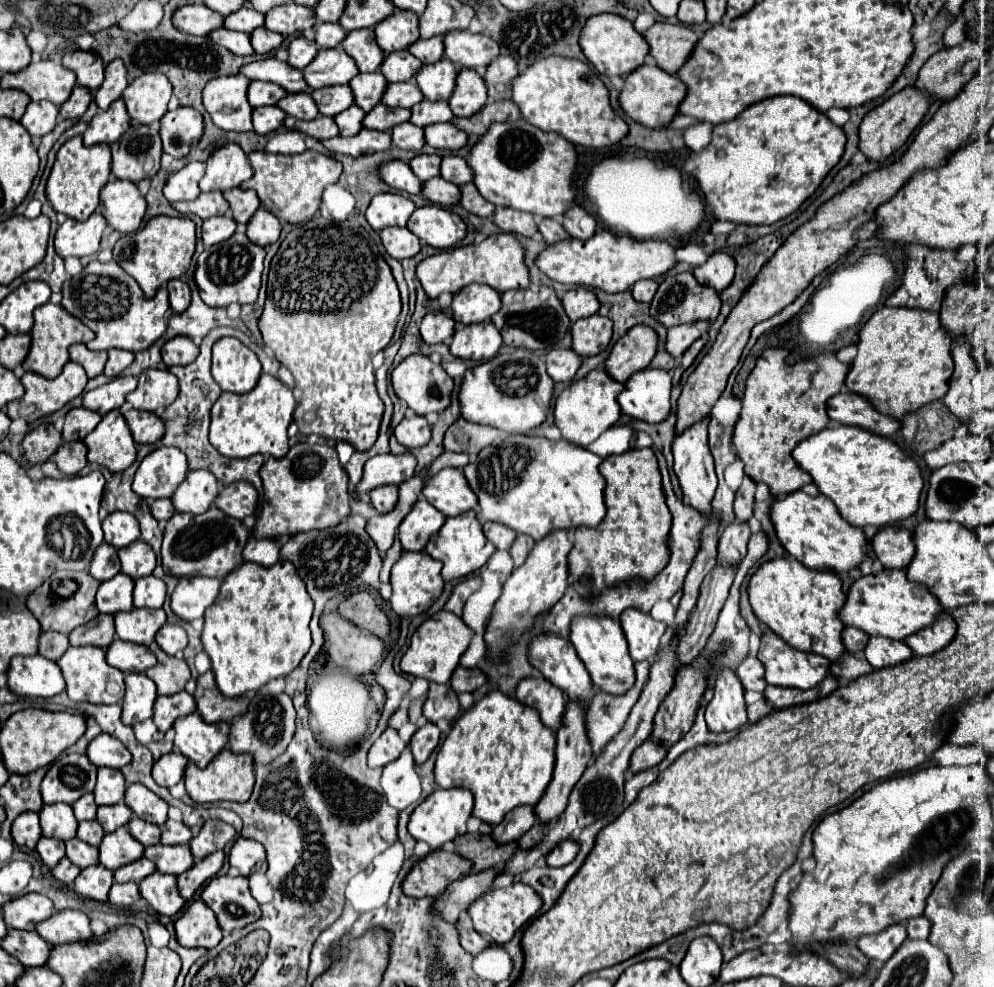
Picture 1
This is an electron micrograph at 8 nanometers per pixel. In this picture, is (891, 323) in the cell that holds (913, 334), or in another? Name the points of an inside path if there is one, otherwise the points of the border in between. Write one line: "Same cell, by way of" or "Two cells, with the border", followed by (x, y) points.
Same cell, by way of (914, 326)

